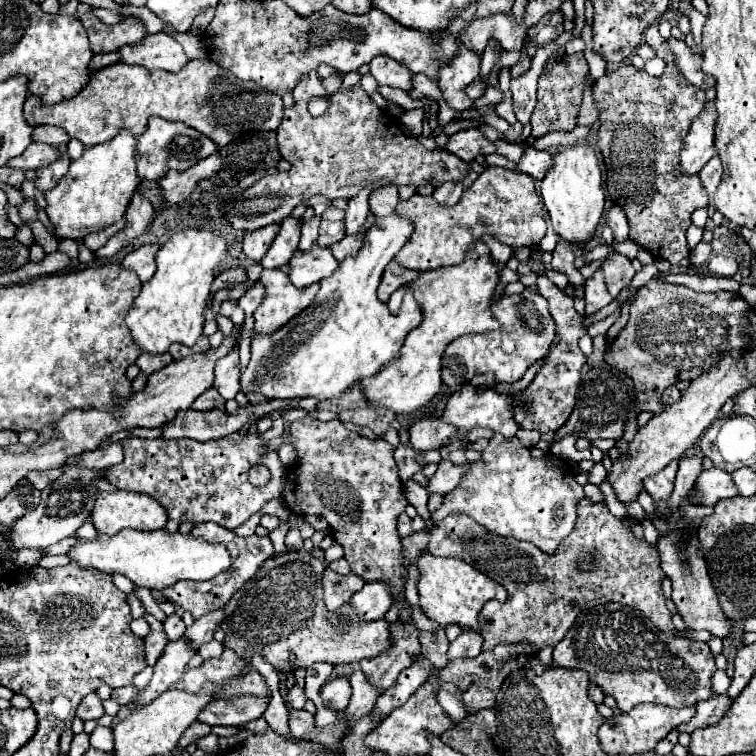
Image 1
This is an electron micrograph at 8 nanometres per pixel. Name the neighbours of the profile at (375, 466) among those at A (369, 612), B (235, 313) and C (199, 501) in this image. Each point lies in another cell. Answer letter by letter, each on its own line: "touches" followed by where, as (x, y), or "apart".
A: touches (384, 582)
B: apart
C: touches (283, 482)

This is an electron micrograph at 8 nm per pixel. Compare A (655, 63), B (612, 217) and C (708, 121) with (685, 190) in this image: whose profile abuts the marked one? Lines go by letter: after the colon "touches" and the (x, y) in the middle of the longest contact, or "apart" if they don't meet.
A: touches (663, 70)
B: touches (626, 217)
C: touches (682, 144)

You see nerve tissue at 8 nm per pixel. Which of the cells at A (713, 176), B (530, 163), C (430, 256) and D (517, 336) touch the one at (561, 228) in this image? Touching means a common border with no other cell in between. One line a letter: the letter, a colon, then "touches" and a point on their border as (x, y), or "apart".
A: apart
B: touches (550, 169)
C: touches (540, 196)
D: apart

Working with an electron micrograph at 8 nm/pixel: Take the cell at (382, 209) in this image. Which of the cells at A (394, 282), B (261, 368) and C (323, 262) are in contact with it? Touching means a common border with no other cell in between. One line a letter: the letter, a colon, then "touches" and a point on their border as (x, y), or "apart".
A: apart
B: touches (385, 216)
C: apart

